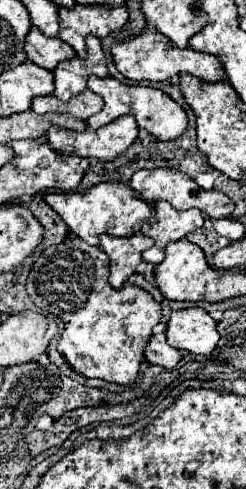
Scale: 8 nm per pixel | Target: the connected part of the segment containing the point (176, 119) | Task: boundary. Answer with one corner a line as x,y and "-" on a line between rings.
88,77
88,89
102,95
104,99
104,109
98,115
92,115
88,119
88,127
92,129
100,129
108,123
112,123
114,119
122,117
122,115
134,115
138,121
140,129
146,129
150,135
154,135
158,141
176,141
188,127
188,117
186,111
166,93
152,89
152,87
142,87
142,85
124,85
114,77
106,77
106,79
98,79
98,77

